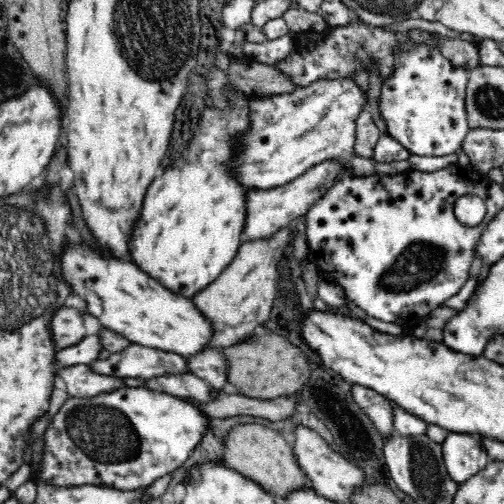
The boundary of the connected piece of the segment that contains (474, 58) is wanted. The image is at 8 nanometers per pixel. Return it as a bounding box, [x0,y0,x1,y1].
[437,33,482,70]

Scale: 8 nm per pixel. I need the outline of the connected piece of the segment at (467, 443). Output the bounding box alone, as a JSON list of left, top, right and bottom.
[441,433,488,484]

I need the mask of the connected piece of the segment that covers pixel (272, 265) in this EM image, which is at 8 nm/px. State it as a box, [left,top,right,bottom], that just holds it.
[194,226,292,348]

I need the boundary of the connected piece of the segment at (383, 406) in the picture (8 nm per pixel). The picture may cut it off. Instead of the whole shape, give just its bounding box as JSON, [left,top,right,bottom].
[352,385,395,438]

